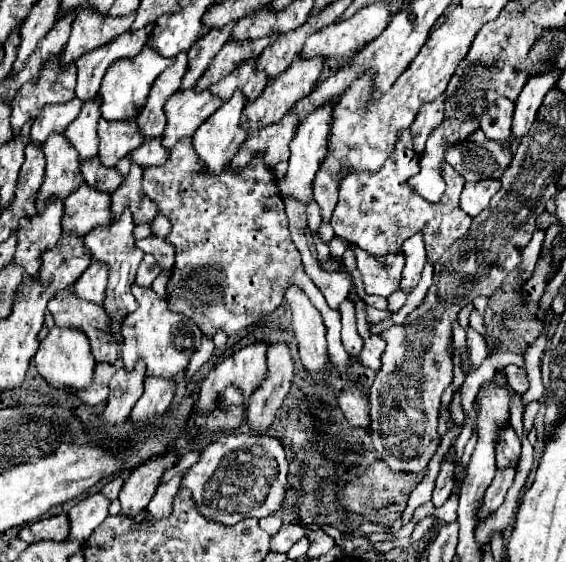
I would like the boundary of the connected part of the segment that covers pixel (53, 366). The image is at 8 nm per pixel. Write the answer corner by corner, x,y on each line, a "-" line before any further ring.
53,328
49,336
39,344
39,350
35,354
35,366
45,378
47,386
63,394
73,394
75,390
83,390
93,384
95,358
91,354
89,340
83,332
73,328

